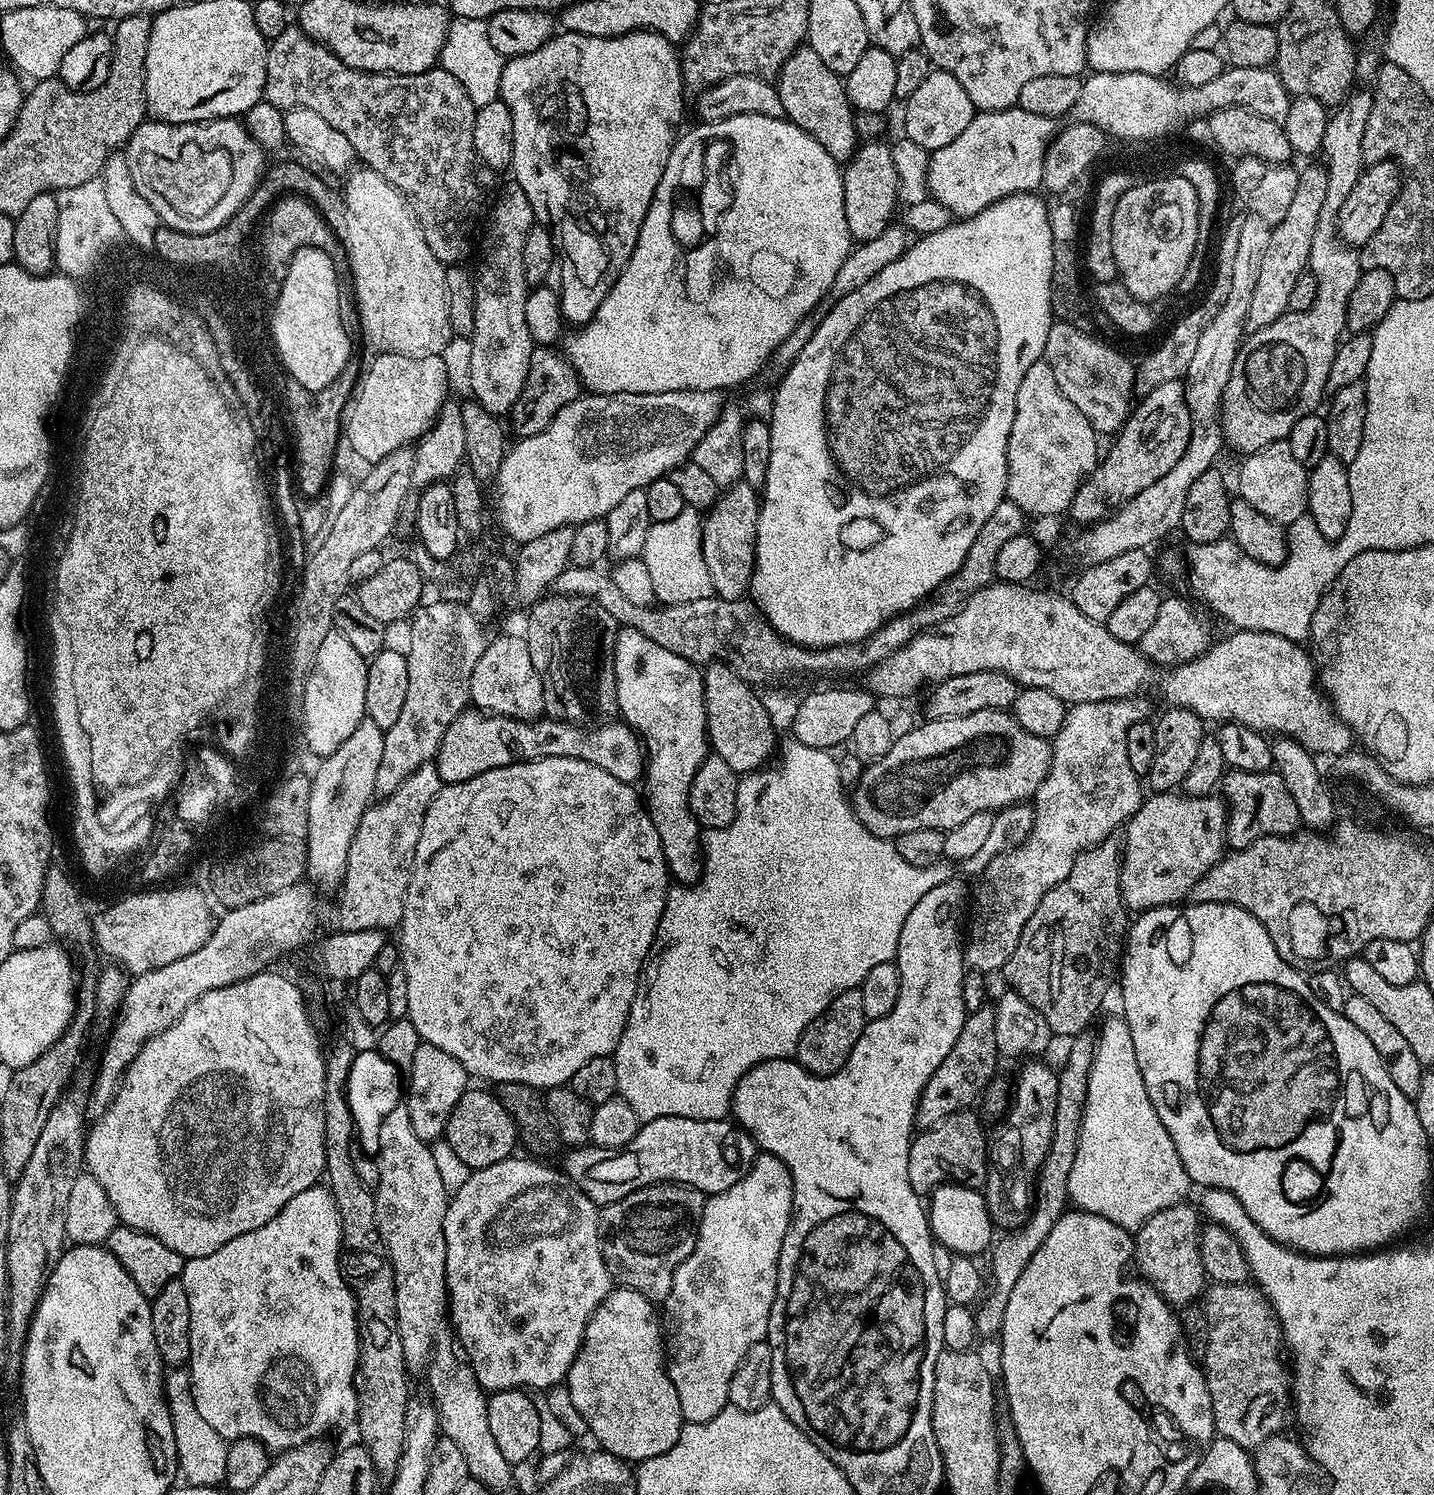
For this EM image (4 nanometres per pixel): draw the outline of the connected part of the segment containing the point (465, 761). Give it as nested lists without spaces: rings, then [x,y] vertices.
[[[465,710],[450,722],[440,749],[436,752],[435,766],[441,785],[466,782],[486,770],[510,766],[522,760],[542,756],[569,756],[590,762],[606,774],[614,774],[622,782],[635,785],[644,775],[646,752],[641,737],[623,722],[601,722],[583,736],[581,729],[563,720],[537,718],[531,722],[509,716],[493,716],[479,710]]]

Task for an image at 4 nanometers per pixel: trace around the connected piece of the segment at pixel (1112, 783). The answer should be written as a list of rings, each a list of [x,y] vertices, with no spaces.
[[[1140,698],[1082,702],[1071,705],[1065,711],[1064,725],[1050,741],[1050,770],[1034,797],[1036,817],[1030,834],[1023,844],[998,854],[998,858],[994,858],[994,862],[986,866],[976,892],[974,888],[976,909],[972,912],[972,921],[969,924],[967,921],[964,940],[964,962],[969,969],[985,974],[1003,970],[1010,954],[1014,954],[1018,946],[1018,938],[1022,938],[1026,922],[1030,922],[1034,910],[1038,910],[1048,891],[1058,886],[1058,882],[1062,882],[1066,874],[1070,874],[1074,857],[1109,839],[1115,833],[1112,832],[1115,828],[1123,829],[1128,819],[1140,809],[1142,780],[1134,770],[1130,770],[1130,757],[1126,755],[1126,730],[1130,730],[1134,722],[1145,719],[1145,716],[1144,704]]]

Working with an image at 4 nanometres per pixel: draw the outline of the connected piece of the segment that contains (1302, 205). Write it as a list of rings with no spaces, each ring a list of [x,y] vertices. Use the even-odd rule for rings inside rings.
[[[1319,163],[1316,164],[1299,169],[1300,177],[1296,183],[1294,198],[1290,198],[1290,206],[1286,206],[1286,218],[1282,218],[1282,222],[1271,225],[1270,242],[1262,254],[1262,267],[1258,273],[1258,280],[1254,282],[1254,294],[1250,301],[1247,323],[1249,329],[1270,326],[1270,322],[1274,322],[1288,311],[1294,282],[1298,282],[1300,275],[1308,268],[1314,230],[1318,230],[1322,206],[1326,200],[1328,177],[1328,169]]]

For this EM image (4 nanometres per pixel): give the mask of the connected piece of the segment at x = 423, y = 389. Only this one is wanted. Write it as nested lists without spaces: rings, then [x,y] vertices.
[[[381,352],[375,357],[372,365],[363,369],[362,375],[352,387],[350,398],[344,407],[342,434],[350,438],[351,445],[362,457],[377,464],[386,454],[399,448],[415,445],[420,437],[436,423],[436,415],[444,401],[449,399],[448,368],[444,365],[445,357],[438,356],[407,356],[393,352]]]

